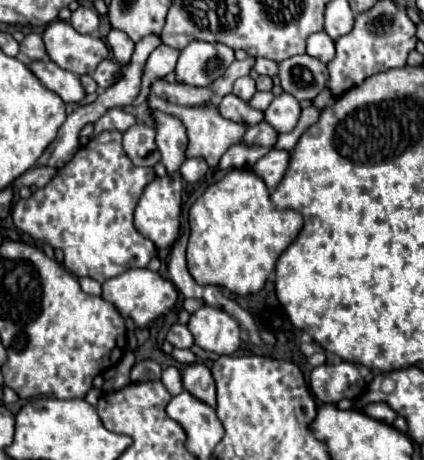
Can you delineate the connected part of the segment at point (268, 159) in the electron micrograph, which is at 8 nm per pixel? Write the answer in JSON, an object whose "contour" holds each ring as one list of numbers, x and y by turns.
{"contour":[[272,149,268,155,264,155,264,157,252,167,252,171,266,183,268,191,274,191,276,185,280,183,280,179,284,177,286,169,288,169,288,161,290,161,290,153,288,153,288,151]]}

